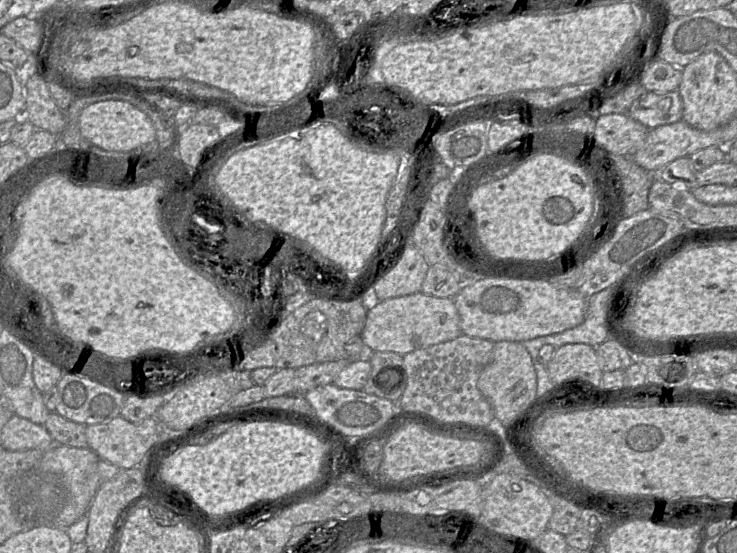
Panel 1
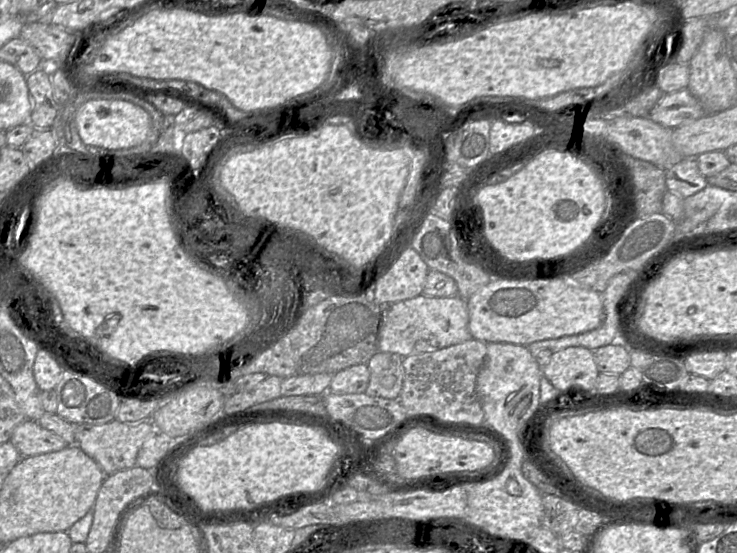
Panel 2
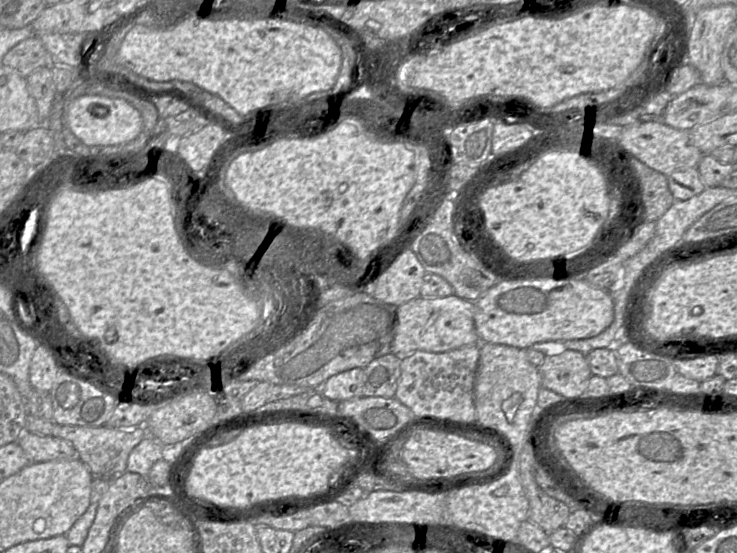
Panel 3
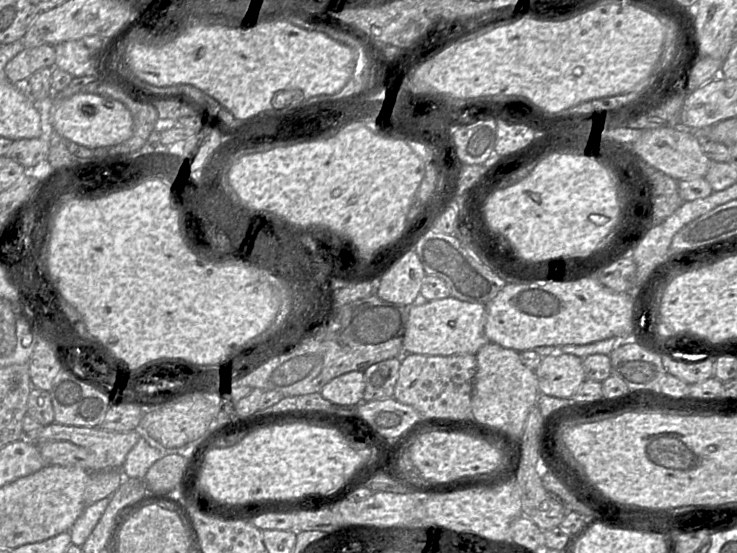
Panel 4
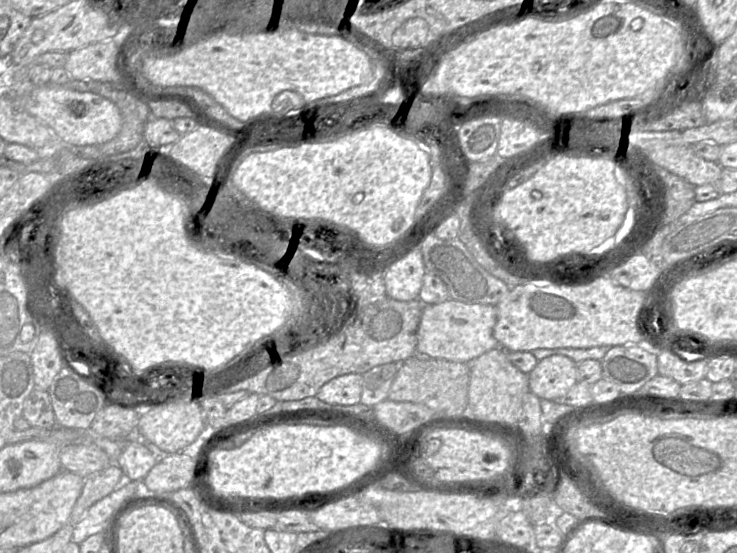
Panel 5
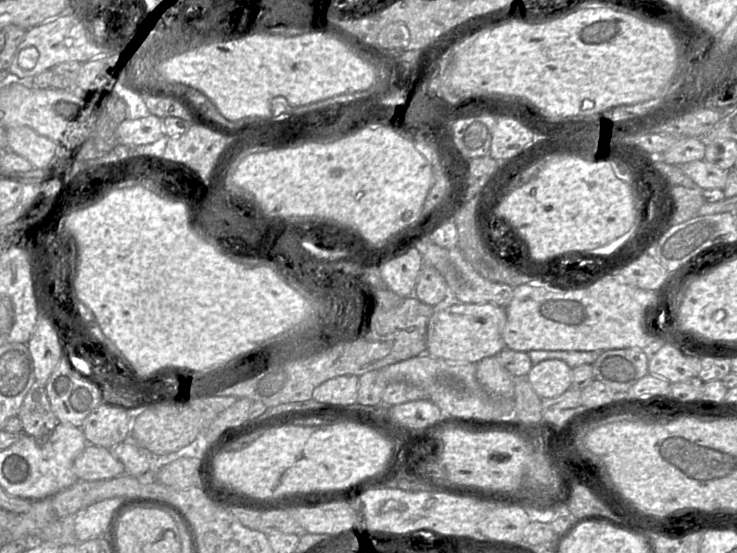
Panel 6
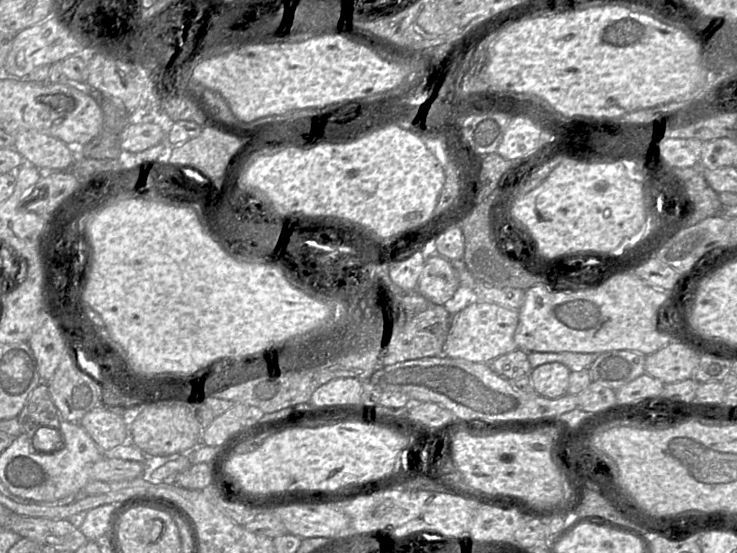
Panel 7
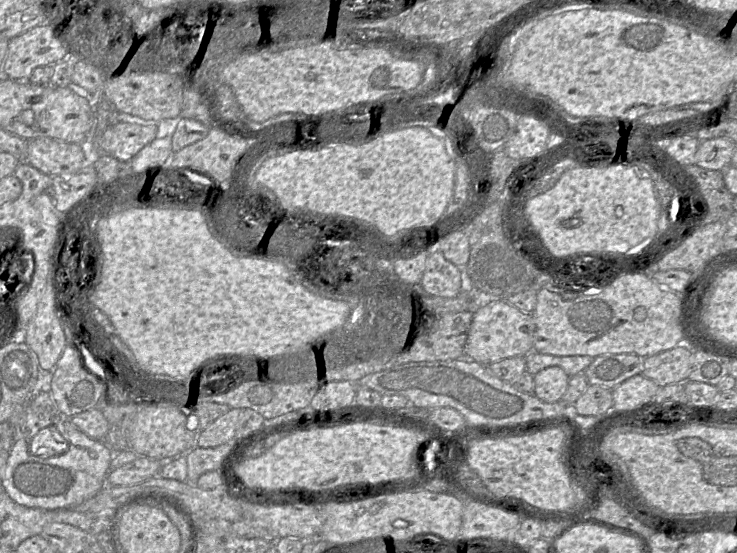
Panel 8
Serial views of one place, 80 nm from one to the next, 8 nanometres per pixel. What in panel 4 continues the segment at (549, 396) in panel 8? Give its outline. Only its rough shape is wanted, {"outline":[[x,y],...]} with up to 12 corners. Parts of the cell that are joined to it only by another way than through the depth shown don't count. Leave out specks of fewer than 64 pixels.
{"outline":[[543,357],[539,392],[570,398],[585,380],[583,359]]}

